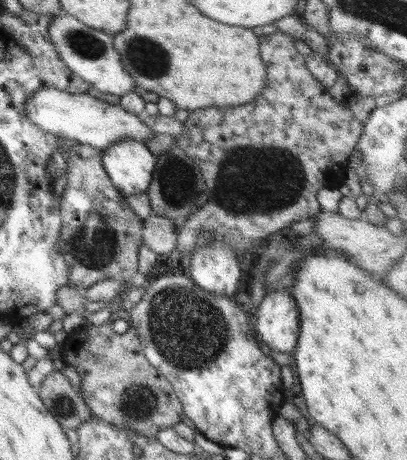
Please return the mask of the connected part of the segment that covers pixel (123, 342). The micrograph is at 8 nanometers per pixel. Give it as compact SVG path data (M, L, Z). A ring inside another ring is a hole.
M119 308L118 310L113 311L112 316L107 322L104 322L99 326L89 326L87 324L84 324L83 326L77 327L75 330L71 331L67 335L64 342L61 344L61 356L63 358L63 363L66 366L73 367L75 371L79 373L81 377L81 383L79 387L81 399L83 399L83 402L85 402L89 409L91 409L91 414L93 417L99 417L105 421L109 421L109 423L115 425L115 427L119 429L123 429L123 431L127 431L127 433L139 433L145 437L155 439L157 433L159 433L161 429L164 429L165 427L172 427L173 424L177 424L177 422L179 422L181 418L183 418L183 405L181 404L181 401L179 401L179 397L177 397L177 395L175 394L172 384L165 377L163 377L159 371L157 371L156 367L153 367L145 359L143 347L141 346L141 341L138 337L135 327L133 325L129 325L129 328L123 334L119 334L113 330L113 321L119 318L129 320L130 314L125 311L124 308Z

